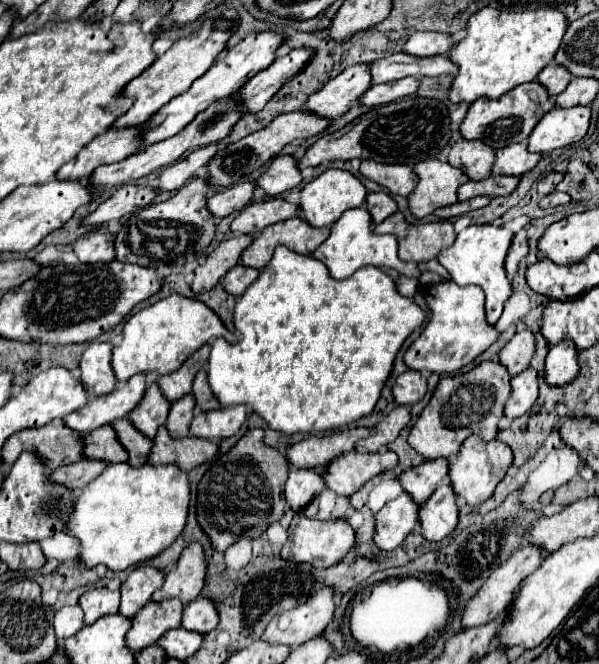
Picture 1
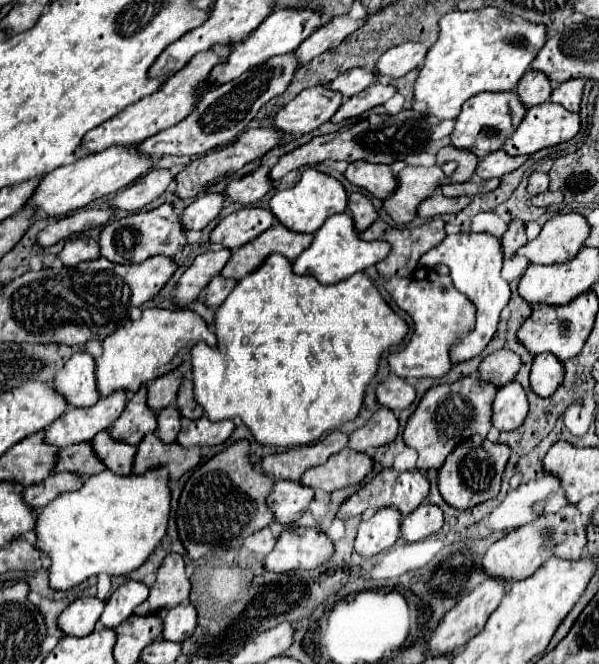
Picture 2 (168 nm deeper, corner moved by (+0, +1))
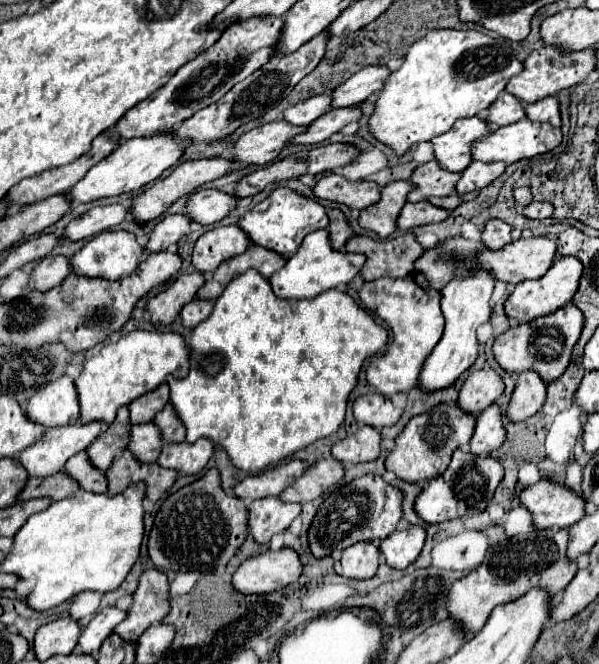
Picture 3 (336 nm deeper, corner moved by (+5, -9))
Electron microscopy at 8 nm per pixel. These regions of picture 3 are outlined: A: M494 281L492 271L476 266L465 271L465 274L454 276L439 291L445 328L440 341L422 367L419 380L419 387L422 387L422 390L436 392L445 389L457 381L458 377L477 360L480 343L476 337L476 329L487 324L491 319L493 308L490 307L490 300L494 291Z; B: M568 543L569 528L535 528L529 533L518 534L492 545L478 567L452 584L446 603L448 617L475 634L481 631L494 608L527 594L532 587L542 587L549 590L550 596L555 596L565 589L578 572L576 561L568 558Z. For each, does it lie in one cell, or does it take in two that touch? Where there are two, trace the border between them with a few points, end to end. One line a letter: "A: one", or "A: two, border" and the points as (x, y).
A: one
B: one

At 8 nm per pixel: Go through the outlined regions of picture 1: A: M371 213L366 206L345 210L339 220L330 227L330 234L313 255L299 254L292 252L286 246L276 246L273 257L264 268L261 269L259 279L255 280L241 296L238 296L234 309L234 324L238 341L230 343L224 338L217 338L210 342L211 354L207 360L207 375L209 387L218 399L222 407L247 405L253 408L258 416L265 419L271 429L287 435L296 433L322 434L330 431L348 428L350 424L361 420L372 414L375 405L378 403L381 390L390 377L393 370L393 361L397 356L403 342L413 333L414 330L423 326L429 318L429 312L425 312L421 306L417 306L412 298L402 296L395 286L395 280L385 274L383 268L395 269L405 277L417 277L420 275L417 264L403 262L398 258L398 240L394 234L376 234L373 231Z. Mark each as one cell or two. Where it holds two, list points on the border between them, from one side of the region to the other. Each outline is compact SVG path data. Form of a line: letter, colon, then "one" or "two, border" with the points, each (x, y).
A: two, border (311, 255), (316, 257), (336, 279), (347, 277), (364, 265), (375, 265), (382, 269)

